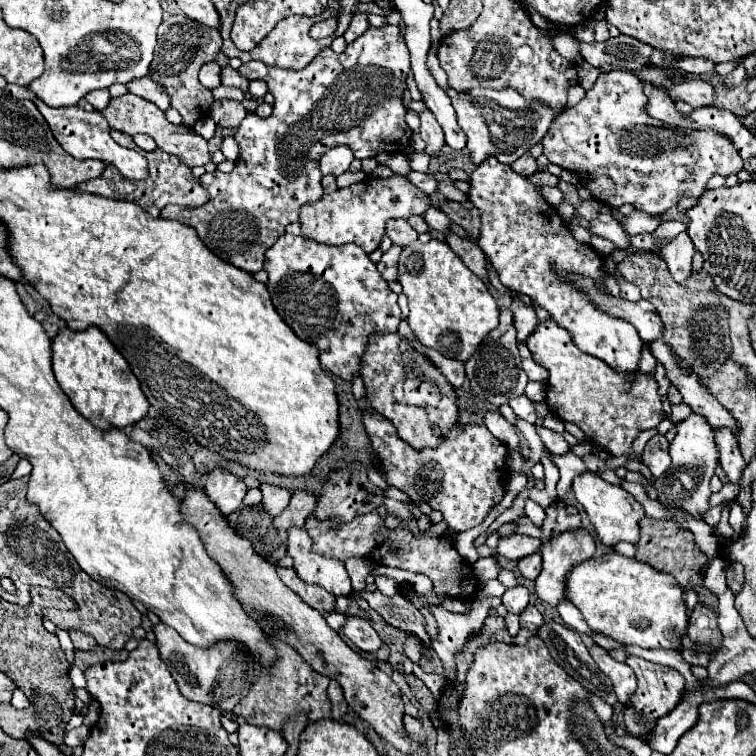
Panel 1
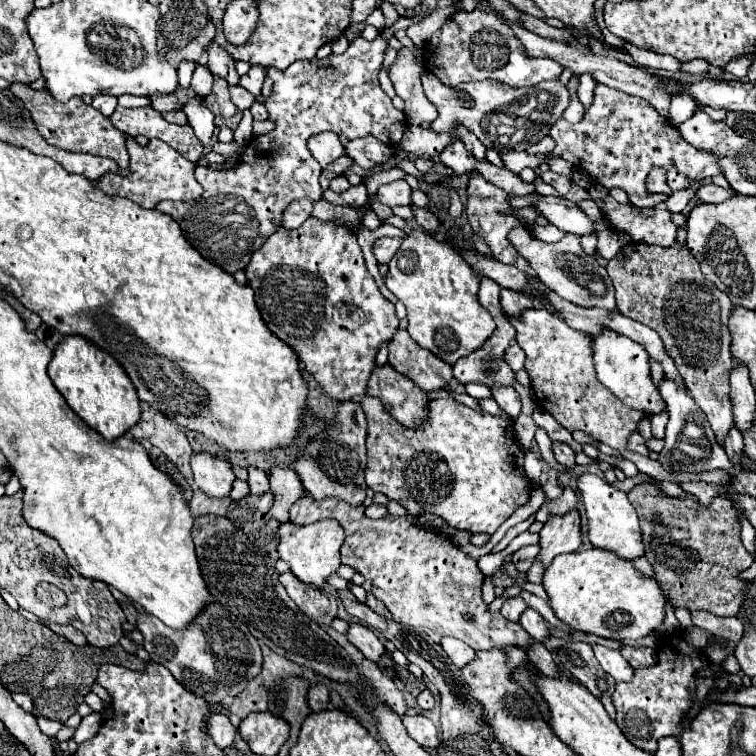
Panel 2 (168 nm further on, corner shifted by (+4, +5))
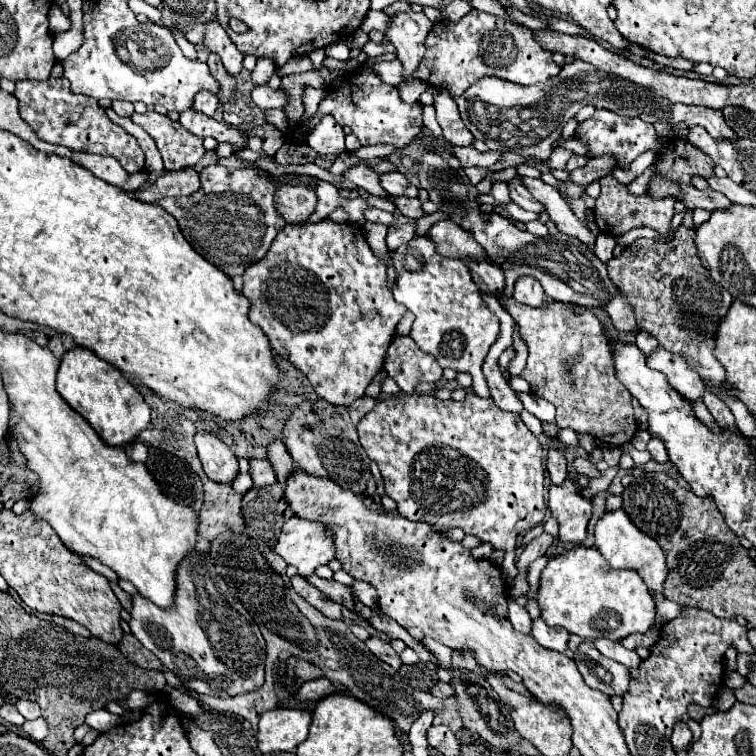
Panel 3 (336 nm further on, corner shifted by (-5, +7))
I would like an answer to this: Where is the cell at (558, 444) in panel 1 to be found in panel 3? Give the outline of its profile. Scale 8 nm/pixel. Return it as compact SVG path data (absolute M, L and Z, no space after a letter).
M582 457L574 459L574 469L576 469L580 475L588 477L588 479L596 479L596 477L600 477L600 471L596 469L596 465L594 465L592 461L588 461L588 459L582 459Z

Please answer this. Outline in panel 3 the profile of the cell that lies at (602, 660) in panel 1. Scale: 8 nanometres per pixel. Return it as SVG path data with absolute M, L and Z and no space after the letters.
M596 639L596 641L592 641L592 645L604 655L604 657L610 657L610 659L614 659L614 661L618 661L618 663L622 663L622 665L626 665L628 669L632 669L632 667L638 667L640 665L640 657L634 653L634 651L630 651L630 649L626 649L622 643L618 643L618 641L610 641L610 639Z

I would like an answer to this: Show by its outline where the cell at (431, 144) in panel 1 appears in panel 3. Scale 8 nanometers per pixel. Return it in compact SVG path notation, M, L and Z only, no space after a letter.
M408 11L408 13L396 13L390 17L390 25L388 29L384 31L384 37L396 47L396 57L402 61L404 65L404 73L406 73L406 81L416 81L412 79L412 73L418 69L418 63L422 61L424 57L424 39L428 35L428 31L432 29L432 21L424 15L424 13L414 13L414 11Z

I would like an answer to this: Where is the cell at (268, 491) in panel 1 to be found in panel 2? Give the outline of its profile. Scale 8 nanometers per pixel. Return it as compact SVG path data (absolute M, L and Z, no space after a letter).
M249 467L249 479L247 479L247 483L249 483L253 495L261 495L261 493L267 493L267 491L269 491L269 479L267 479L267 473L261 471L261 469Z

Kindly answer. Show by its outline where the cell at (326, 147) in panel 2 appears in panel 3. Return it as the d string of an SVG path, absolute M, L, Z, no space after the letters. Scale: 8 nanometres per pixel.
M324 115L314 131L308 135L308 145L322 153L322 155L340 155L346 151L344 147L344 131L342 127L334 121L332 115Z

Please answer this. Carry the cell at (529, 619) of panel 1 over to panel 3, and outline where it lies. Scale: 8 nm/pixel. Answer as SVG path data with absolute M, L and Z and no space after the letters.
M536 619L534 627L532 627L532 637L542 647L564 653L568 649L568 637L570 637L570 633L566 633L562 627L546 627L546 623L542 619Z

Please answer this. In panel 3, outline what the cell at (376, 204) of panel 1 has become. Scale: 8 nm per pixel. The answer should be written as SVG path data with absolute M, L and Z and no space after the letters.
M390 171L390 173L380 175L380 183L390 195L404 195L404 189L408 185L406 177L402 173L398 173L398 171Z

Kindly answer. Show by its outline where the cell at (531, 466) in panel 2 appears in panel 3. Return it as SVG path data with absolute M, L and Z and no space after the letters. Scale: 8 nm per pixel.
M525 409L519 413L521 420L528 427L528 429L532 432L532 434L539 438L543 434L542 422L538 420L534 415Z

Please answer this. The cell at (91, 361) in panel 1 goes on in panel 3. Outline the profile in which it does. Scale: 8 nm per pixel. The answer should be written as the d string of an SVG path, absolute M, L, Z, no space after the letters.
M74 347L64 353L58 369L56 389L62 399L78 415L82 415L100 435L100 439L110 447L122 447L130 443L150 423L150 407L146 405L140 391L114 365L102 361L84 347Z

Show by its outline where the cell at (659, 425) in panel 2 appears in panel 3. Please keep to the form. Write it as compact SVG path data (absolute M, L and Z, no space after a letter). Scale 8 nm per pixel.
M654 437L654 439L650 439L646 449L650 451L650 455L652 455L652 459L654 459L654 461L658 461L658 463L666 463L666 461L668 461L666 447L664 447L664 443L662 443L660 439L656 439L656 437Z

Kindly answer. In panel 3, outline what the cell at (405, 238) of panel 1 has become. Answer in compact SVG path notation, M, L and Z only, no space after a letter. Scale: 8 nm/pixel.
M360 161L358 165L354 165L354 167L350 167L350 169L346 169L344 173L342 173L346 179L350 179L352 183L356 183L358 187L362 187L362 189L366 189L368 193L372 193L372 195L376 195L376 197L382 197L382 199L386 199L386 191L380 187L380 181L378 181L378 173L374 173L364 161Z

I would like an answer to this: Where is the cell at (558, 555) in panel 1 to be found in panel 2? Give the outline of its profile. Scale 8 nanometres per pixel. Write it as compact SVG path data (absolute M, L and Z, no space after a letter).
M577 509L565 513L563 517L549 517L549 521L543 525L539 533L539 555L537 561L547 567L557 555L577 551L583 543L581 539L581 519Z

